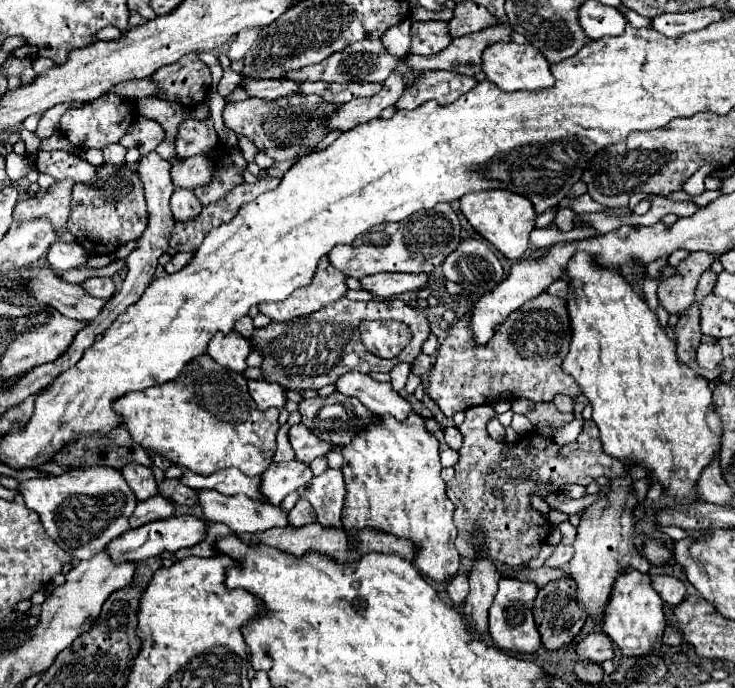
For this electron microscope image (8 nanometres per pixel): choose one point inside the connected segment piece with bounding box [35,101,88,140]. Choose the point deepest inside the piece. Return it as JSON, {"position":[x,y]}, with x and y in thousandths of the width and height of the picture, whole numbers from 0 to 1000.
{"position":[65,180]}

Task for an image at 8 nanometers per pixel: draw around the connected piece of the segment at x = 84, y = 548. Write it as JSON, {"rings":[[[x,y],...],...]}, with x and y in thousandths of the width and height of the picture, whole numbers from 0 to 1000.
{"rings":[[[117,677],[84,692],[33,698],[27,701],[27,715],[35,735],[54,747],[65,779],[103,814],[122,814],[131,802],[139,802],[150,785],[169,776],[177,767],[174,753],[188,733],[163,683],[150,677]]]}

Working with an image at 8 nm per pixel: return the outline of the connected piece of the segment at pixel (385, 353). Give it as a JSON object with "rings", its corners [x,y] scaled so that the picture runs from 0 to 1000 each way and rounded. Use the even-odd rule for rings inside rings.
{"rings":[[[495,465],[490,471],[490,491],[501,512],[517,520],[539,520],[561,494],[561,483],[550,468]]]}

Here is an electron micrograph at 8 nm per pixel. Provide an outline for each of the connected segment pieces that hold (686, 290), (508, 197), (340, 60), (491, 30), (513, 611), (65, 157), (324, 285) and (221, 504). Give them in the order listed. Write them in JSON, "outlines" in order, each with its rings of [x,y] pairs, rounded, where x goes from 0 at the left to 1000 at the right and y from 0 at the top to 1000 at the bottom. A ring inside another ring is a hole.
{"outlines":[[[[939,366],[933,378],[928,378],[922,387],[917,387],[917,398],[898,410],[895,416],[895,433],[898,442],[912,456],[925,456],[944,439],[944,422],[950,413],[950,404],[955,395],[966,390],[971,381],[971,372],[963,372],[963,366]]],[[[691,276],[642,279],[626,288],[626,305],[645,328],[645,334],[656,346],[669,352],[688,375],[705,378],[718,363],[718,343],[727,334],[727,317],[729,317],[729,308],[718,288]]],[[[495,58],[495,61],[482,61],[473,70],[446,81],[446,87],[438,87],[435,93],[419,96],[419,99],[408,99],[403,105],[389,105],[386,116],[403,116],[405,122],[411,119],[522,119],[531,105],[536,102],[536,96],[541,93],[539,81],[531,81],[517,58]]],[[[672,35],[653,47],[634,49],[631,55],[618,55],[615,64],[596,78],[585,81],[558,78],[552,81],[552,93],[563,110],[582,102],[612,102],[631,110],[645,110],[648,105],[653,105],[659,70],[664,70],[678,58],[694,61],[694,52],[697,52],[694,35]]],[[[683,840],[678,863],[672,869],[672,878],[664,892],[664,907],[667,907],[667,924],[669,930],[691,948],[713,948],[724,951],[735,942],[735,922],[729,919],[727,895],[724,895],[724,878],[729,872],[732,852],[724,846],[702,843],[702,840]]],[[[54,218],[49,227],[49,244],[54,253],[65,253],[76,262],[101,259],[103,265],[122,267],[131,259],[131,244],[125,238],[120,238],[109,227],[82,221],[82,218],[73,218],[73,221]]],[[[441,372],[430,390],[424,413],[405,419],[386,439],[359,439],[351,445],[351,451],[373,468],[389,468],[405,459],[419,459],[444,442],[463,436],[471,422],[471,401],[452,390]]],[[[272,712],[269,727],[286,759],[305,759],[324,776],[392,765],[389,741],[365,730],[354,733],[354,727],[337,727],[337,721],[305,721],[294,712]]]]}

